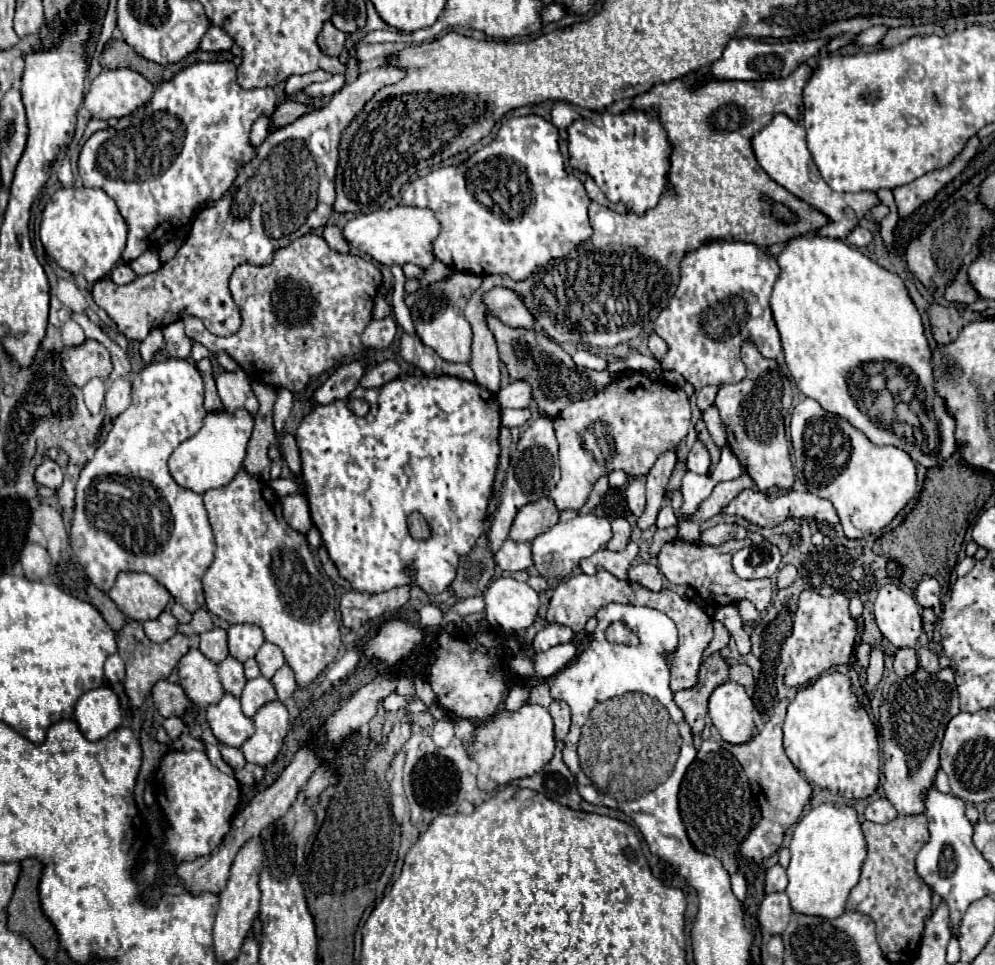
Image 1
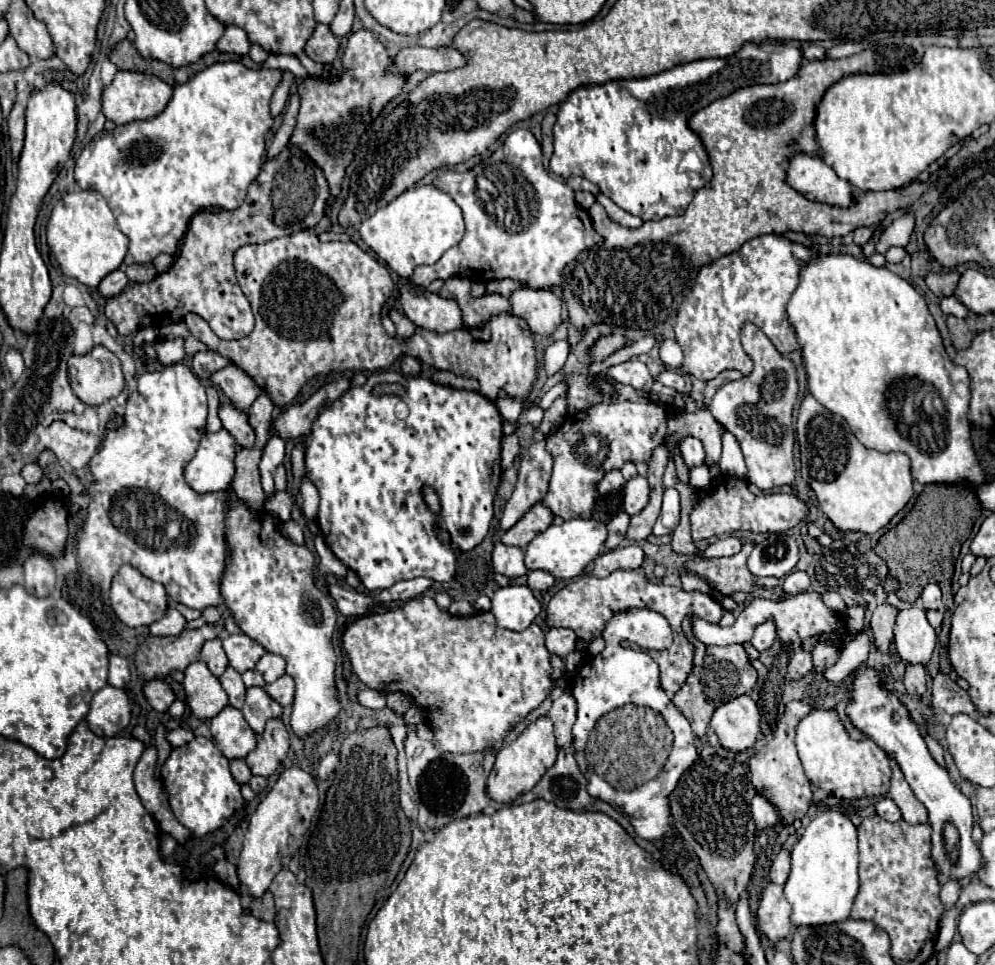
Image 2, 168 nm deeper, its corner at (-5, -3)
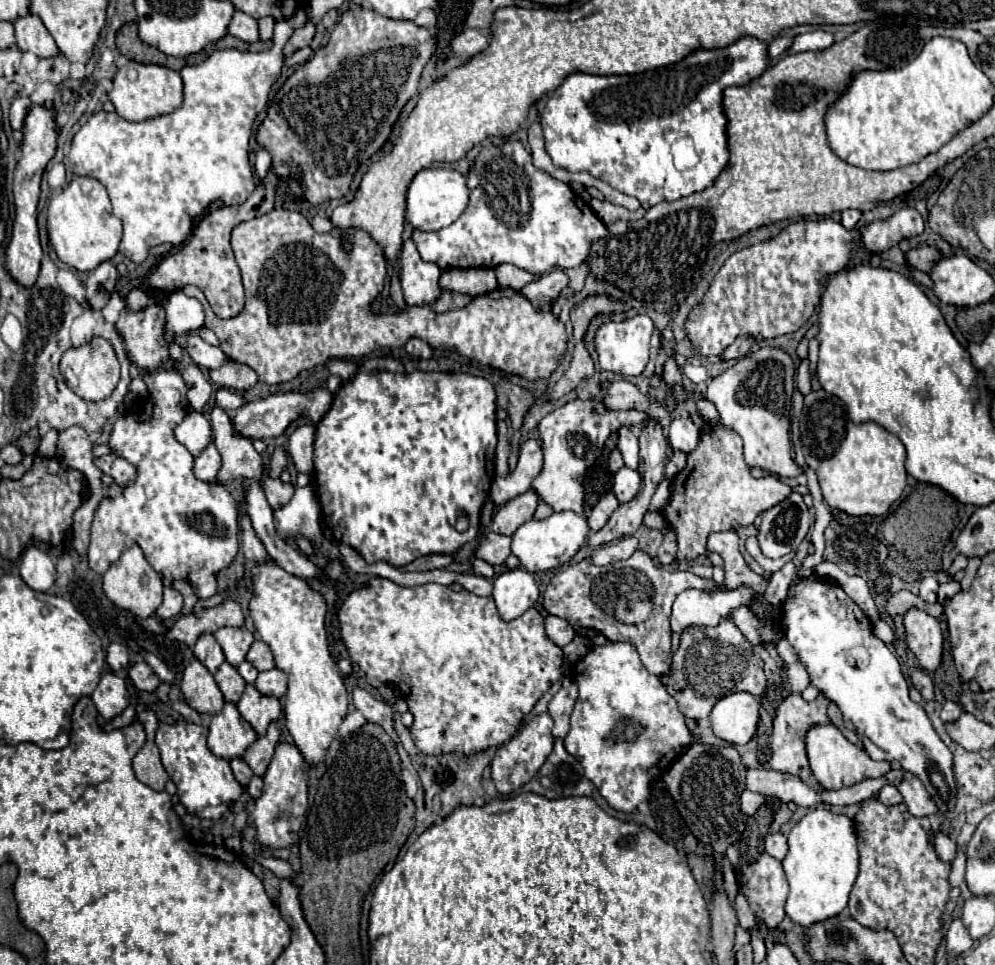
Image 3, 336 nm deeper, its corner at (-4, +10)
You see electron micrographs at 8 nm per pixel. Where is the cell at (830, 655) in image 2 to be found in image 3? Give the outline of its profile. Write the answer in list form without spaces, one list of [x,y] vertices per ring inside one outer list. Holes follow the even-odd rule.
[[[804,580],[788,590],[784,636],[804,662],[810,682],[838,704],[846,728],[858,734],[870,758],[900,762],[906,772],[922,780],[942,816],[954,810],[958,784],[952,772],[952,752],[936,734],[924,708],[910,700],[896,656],[872,634],[872,624],[860,606],[836,584]]]

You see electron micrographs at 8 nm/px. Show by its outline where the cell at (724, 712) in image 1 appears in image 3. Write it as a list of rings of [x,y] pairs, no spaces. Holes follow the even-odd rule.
[[[736,692],[716,702],[710,712],[712,730],[718,738],[732,744],[746,744],[756,734],[759,701],[748,692]]]

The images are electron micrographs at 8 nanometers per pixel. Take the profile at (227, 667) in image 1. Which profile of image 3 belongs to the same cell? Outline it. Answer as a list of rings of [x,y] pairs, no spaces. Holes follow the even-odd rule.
[[[224,662],[224,664],[218,668],[218,672],[214,674],[214,678],[216,678],[218,688],[220,688],[222,694],[224,694],[224,700],[236,704],[236,702],[240,700],[242,692],[244,692],[244,686],[246,686],[246,682],[244,682],[244,678],[240,678],[238,670],[236,670],[234,666],[230,666],[228,662]]]

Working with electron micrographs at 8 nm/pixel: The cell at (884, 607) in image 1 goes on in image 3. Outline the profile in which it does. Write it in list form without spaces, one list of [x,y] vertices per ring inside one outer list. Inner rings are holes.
[[[910,608],[904,614],[904,628],[906,628],[906,644],[918,658],[920,666],[928,672],[934,672],[940,664],[944,644],[938,620],[926,614],[924,610]]]

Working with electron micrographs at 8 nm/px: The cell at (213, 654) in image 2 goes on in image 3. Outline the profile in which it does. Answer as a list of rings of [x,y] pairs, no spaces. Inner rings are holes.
[[[202,634],[194,646],[194,656],[214,674],[218,666],[224,662],[222,646],[216,642],[214,634]]]

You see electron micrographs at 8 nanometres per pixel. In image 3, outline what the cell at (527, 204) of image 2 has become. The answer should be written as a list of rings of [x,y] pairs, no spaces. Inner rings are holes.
[[[506,140],[504,144],[484,146],[476,162],[466,174],[466,186],[470,190],[470,202],[464,214],[448,228],[424,234],[416,230],[412,242],[416,244],[422,260],[448,268],[496,268],[504,262],[520,266],[536,276],[552,268],[576,268],[588,256],[588,246],[606,236],[604,222],[592,212],[590,204],[568,188],[568,184],[552,178],[548,172],[538,170],[532,164],[530,152],[520,140]]]

